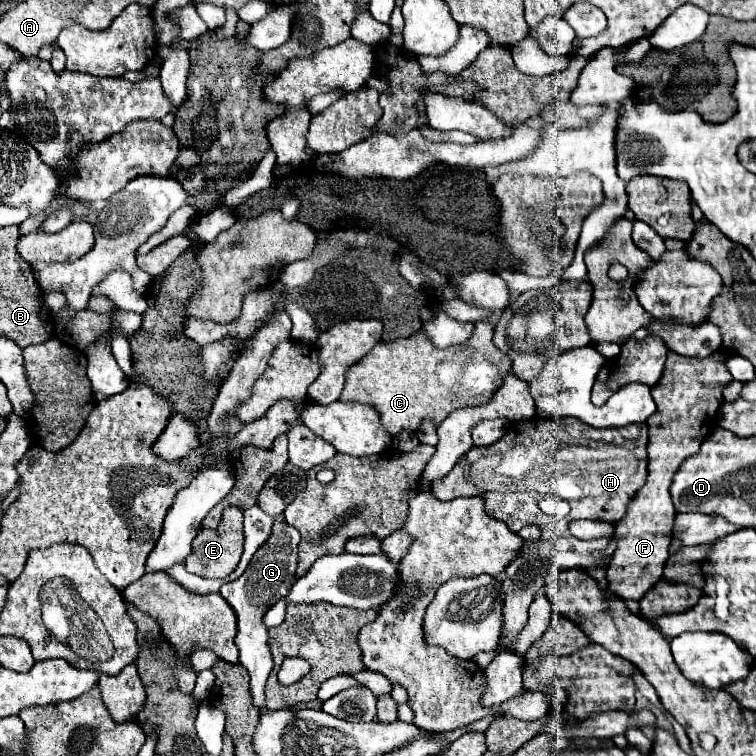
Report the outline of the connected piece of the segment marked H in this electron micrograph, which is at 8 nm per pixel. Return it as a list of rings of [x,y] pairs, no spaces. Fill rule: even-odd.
[[[533,417],[527,423],[507,423],[505,435],[489,445],[489,447],[471,447],[439,481],[433,481],[431,493],[441,499],[457,499],[457,497],[481,497],[485,501],[485,511],[489,517],[503,521],[513,533],[523,529],[529,523],[539,527],[547,527],[547,515],[539,509],[539,499],[559,495],[571,505],[569,517],[565,517],[565,525],[571,519],[593,519],[617,523],[627,513],[629,501],[639,493],[639,489],[647,481],[647,443],[649,443],[649,425],[635,423],[625,427],[609,427],[595,429],[583,423],[577,417],[561,417],[561,419],[541,419]]]

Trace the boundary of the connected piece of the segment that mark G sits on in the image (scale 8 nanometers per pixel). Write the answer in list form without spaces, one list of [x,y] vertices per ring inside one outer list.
[[[277,517],[273,523],[271,537],[265,541],[265,545],[261,545],[261,549],[257,549],[253,561],[249,563],[249,569],[245,569],[245,573],[239,579],[221,585],[221,595],[237,613],[239,629],[237,629],[235,645],[239,647],[239,655],[241,655],[239,663],[245,665],[245,669],[251,675],[253,701],[261,711],[265,711],[265,695],[263,695],[265,681],[273,667],[271,651],[267,647],[267,627],[263,625],[261,617],[273,603],[285,597],[289,587],[293,585],[295,567],[297,567],[297,545],[299,545],[299,531],[291,527],[283,517]]]

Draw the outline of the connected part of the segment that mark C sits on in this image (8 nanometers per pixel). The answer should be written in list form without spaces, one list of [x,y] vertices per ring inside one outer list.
[[[489,319],[475,321],[473,335],[465,343],[459,343],[459,345],[453,345],[447,349],[437,349],[423,331],[417,331],[415,335],[411,335],[407,339],[381,341],[373,347],[373,351],[369,355],[365,355],[359,363],[355,363],[347,371],[345,389],[339,397],[339,401],[345,401],[345,403],[355,401],[355,403],[371,405],[379,413],[379,421],[381,421],[383,429],[391,437],[399,437],[401,431],[417,433],[419,425],[425,419],[439,425],[455,409],[485,405],[493,399],[495,391],[501,387],[503,377],[507,373],[511,373],[511,359],[501,349],[495,347],[493,331],[495,331],[495,327],[489,323]]]

